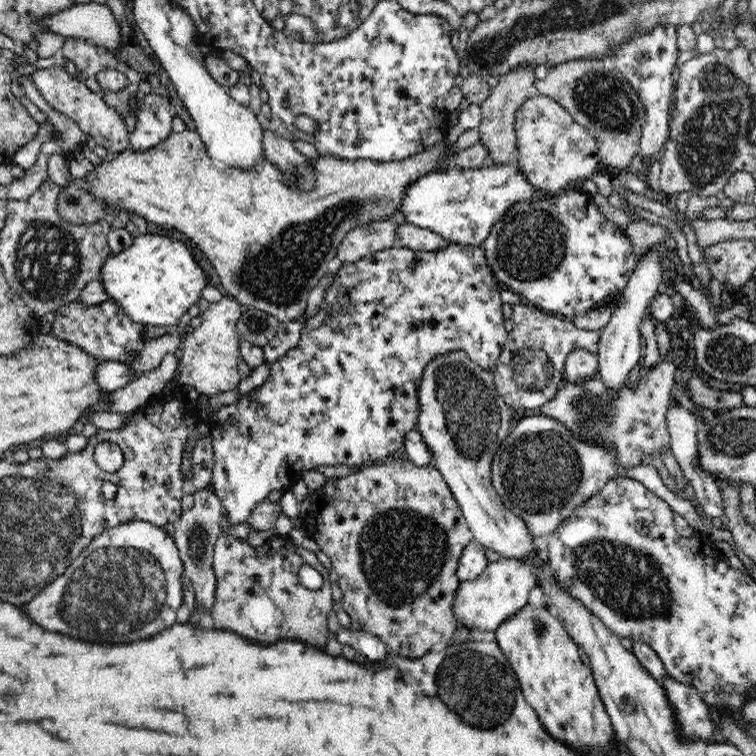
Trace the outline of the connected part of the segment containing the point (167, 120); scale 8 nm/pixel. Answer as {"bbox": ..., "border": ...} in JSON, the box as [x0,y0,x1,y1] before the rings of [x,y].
{"bbox":[129,94,175,152],"border":[[[145,94],[141,109],[136,114],[136,127],[130,133],[129,138],[129,148],[134,152],[146,152],[166,140],[173,133],[172,119],[175,115],[169,100],[163,100],[156,94]]]}

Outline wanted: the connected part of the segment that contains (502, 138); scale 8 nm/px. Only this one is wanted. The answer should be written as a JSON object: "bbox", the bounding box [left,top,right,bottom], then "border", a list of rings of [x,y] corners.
{"bbox":[479,65,539,166],"border":[[[521,65],[518,69],[508,70],[506,74],[499,76],[498,85],[491,90],[488,99],[480,104],[482,116],[479,124],[479,140],[490,152],[492,159],[490,166],[508,165],[512,151],[517,148],[514,128],[516,112],[526,100],[539,96],[539,91],[535,88],[534,69],[536,69],[534,65]]]}

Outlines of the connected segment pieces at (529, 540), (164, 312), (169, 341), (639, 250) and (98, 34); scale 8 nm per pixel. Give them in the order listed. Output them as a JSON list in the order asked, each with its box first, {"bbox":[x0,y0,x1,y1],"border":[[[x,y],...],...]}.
[{"bbox":[416,351,540,561],"border":[[[450,351],[443,355],[436,355],[428,361],[422,371],[417,393],[419,409],[416,429],[422,435],[427,449],[432,453],[431,465],[440,471],[454,499],[458,502],[469,530],[473,533],[474,541],[484,548],[498,552],[503,558],[522,561],[522,558],[536,556],[540,548],[534,544],[533,535],[528,531],[526,522],[504,506],[502,498],[492,485],[494,454],[512,429],[511,408],[494,385],[494,372],[482,369],[464,351]]]},{"bbox":[100,233,209,326],"border":[[[146,233],[133,238],[132,244],[118,254],[110,254],[108,260],[104,260],[100,281],[106,289],[110,300],[114,300],[132,321],[154,326],[172,326],[179,322],[180,317],[186,314],[192,306],[201,299],[202,290],[209,285],[204,270],[194,260],[194,255],[186,244],[174,238],[166,238],[158,234]]]},{"bbox":[130,333,180,376],"border":[[[166,333],[155,339],[151,338],[140,352],[140,357],[130,363],[131,372],[135,376],[144,376],[150,370],[158,368],[166,354],[174,354],[180,348],[180,334]]]},{"bbox":[624,217,668,264],"border":[[[634,217],[624,230],[626,237],[632,241],[636,264],[650,249],[653,249],[661,241],[666,239],[668,229],[664,226],[650,223],[646,219]]]},{"bbox":[39,3,122,51],"border":[[[76,3],[68,10],[39,20],[45,30],[64,38],[82,38],[111,51],[117,51],[122,46],[120,24],[106,3]]]}]

